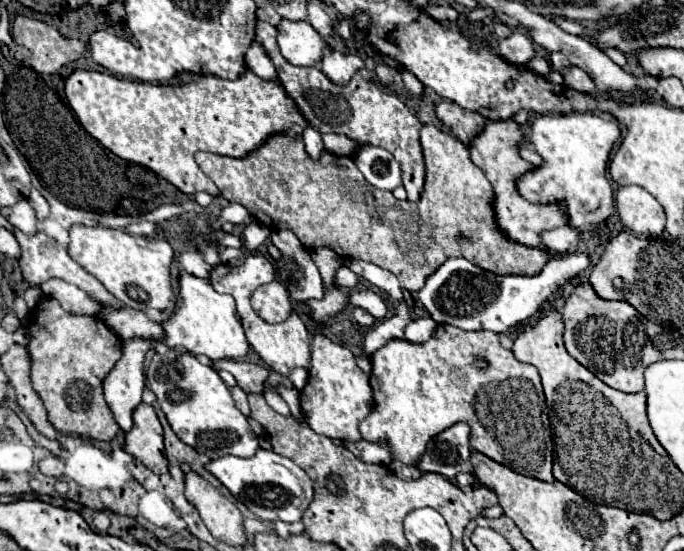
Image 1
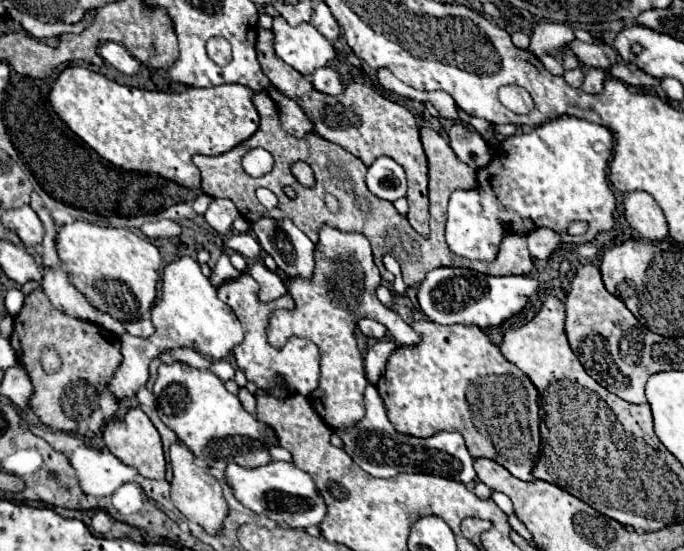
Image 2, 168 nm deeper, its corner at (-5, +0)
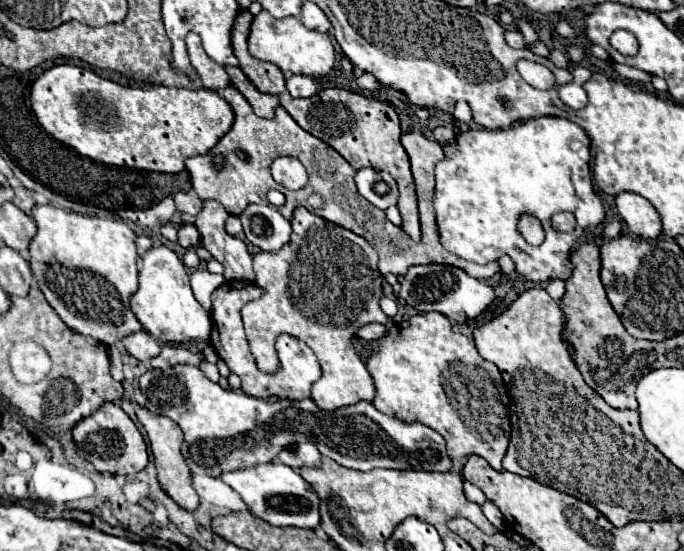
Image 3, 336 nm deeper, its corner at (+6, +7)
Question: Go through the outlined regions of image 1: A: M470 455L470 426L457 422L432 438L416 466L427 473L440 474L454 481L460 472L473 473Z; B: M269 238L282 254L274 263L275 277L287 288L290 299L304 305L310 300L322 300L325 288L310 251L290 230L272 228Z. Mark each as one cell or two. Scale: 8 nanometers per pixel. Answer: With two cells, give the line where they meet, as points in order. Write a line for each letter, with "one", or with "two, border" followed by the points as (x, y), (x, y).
A: one
B: one

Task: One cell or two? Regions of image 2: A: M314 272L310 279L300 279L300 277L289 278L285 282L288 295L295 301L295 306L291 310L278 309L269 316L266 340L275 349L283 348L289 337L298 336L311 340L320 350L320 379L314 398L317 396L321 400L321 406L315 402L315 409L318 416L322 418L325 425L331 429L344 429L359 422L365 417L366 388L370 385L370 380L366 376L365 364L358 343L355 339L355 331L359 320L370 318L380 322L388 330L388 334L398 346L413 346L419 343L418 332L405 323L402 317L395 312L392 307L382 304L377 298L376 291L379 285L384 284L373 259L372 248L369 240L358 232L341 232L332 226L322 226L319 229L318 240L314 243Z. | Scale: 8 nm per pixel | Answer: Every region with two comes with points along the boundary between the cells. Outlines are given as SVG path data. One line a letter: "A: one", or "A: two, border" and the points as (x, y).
A: one

